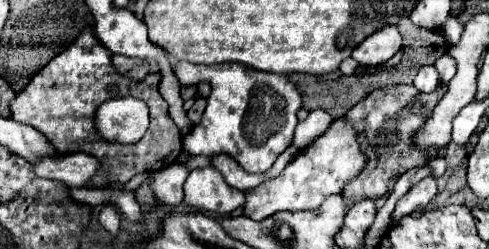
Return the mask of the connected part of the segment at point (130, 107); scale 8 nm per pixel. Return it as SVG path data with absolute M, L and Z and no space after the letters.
M134 97L110 99L98 105L94 125L100 137L108 143L132 145L140 141L149 127L149 108Z

